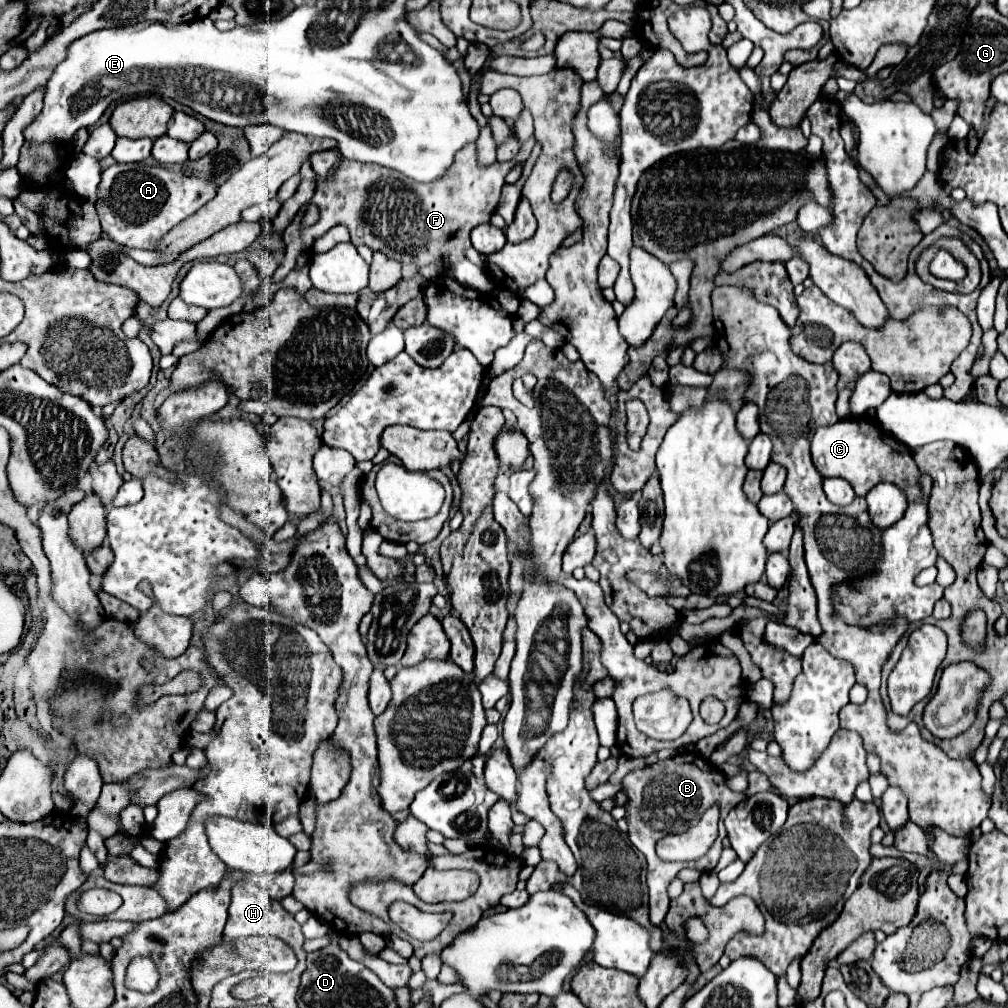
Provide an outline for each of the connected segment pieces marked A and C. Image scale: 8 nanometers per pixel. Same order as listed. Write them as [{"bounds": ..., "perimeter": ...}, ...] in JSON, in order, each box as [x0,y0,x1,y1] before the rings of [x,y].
[{"bounds":[95,162,217,250],"perimeter":[[[145,162],[113,164],[101,174],[95,208],[103,232],[113,242],[131,248],[155,250],[163,234],[167,234],[187,216],[195,214],[215,196],[215,192],[217,188],[213,182],[175,174],[163,166],[147,166]]]},{"bounds":[811,418,923,502],"perimeter":[[[845,418],[833,426],[821,426],[811,438],[811,456],[817,472],[821,476],[845,478],[857,496],[865,496],[873,486],[881,482],[891,482],[903,490],[907,502],[923,498],[919,486],[919,468],[915,466],[909,448],[895,442],[887,432],[881,430],[871,418]]]}]

